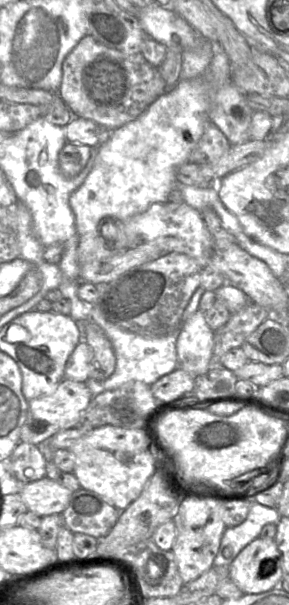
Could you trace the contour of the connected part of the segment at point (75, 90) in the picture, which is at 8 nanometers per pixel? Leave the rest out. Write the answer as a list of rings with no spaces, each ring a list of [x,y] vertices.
[[[85,35],[62,64],[60,98],[71,110],[73,118],[86,118],[113,131],[137,119],[158,97],[170,88],[158,67],[151,65],[141,52],[127,54]]]

